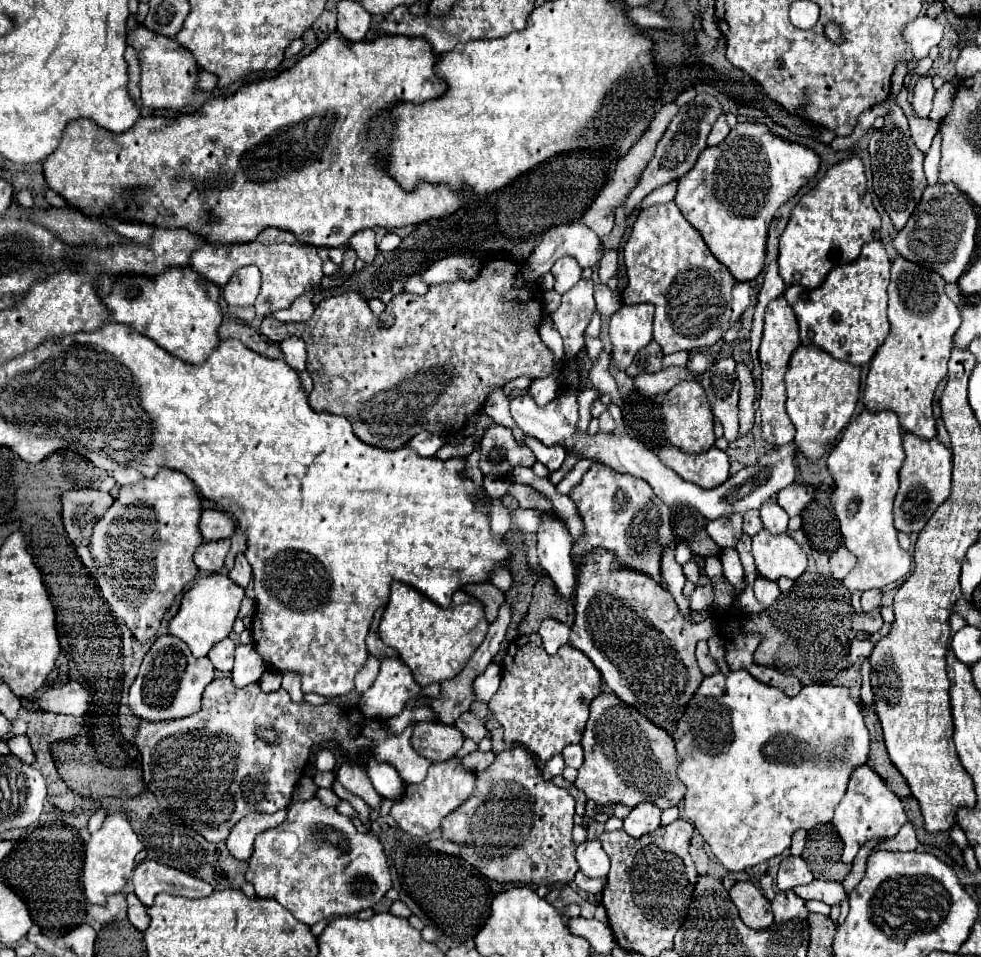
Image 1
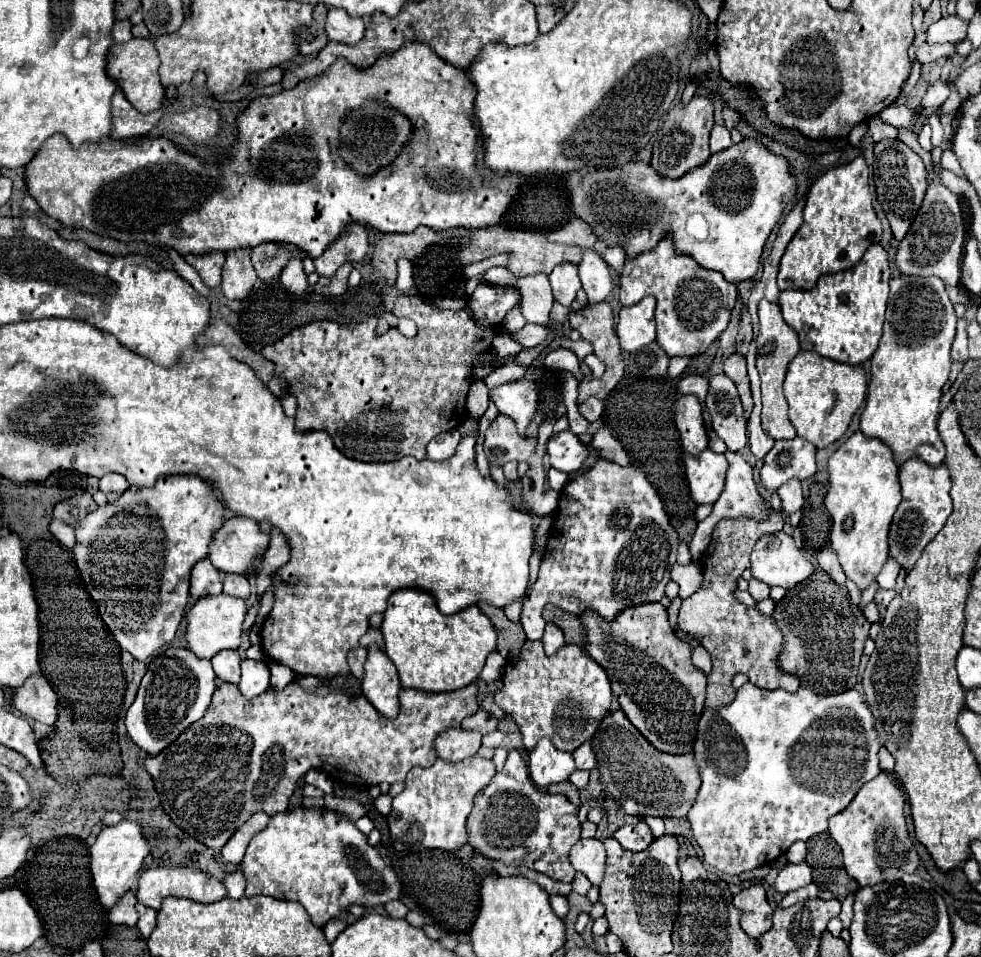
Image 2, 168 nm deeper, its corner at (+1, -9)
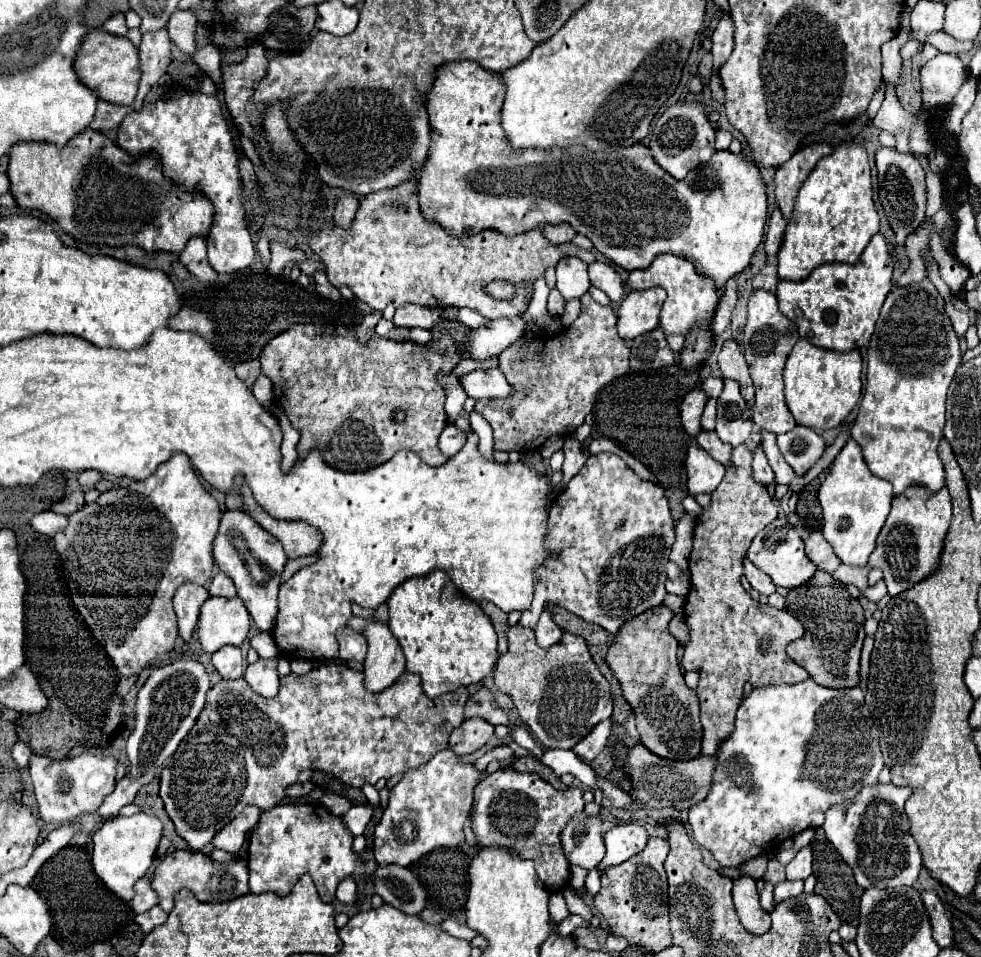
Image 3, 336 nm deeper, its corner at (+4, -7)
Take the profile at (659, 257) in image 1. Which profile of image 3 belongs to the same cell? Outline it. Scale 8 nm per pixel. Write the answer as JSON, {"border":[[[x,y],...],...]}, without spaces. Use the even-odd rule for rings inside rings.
{"border":[[[660,254],[660,256],[656,256],[656,260],[652,262],[650,268],[630,272],[628,284],[630,284],[632,290],[662,286],[668,292],[668,298],[666,298],[666,302],[662,306],[662,312],[660,312],[660,328],[666,332],[666,336],[668,334],[686,336],[694,322],[706,320],[708,316],[712,316],[716,312],[718,304],[720,304],[714,282],[706,276],[696,274],[692,262],[688,262],[686,258],[674,256],[674,254]]]}

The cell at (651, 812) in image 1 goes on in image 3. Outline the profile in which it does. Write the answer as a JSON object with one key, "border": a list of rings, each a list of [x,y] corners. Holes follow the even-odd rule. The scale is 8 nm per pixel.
{"border":[[[632,822],[632,824],[618,824],[618,826],[610,828],[604,834],[604,840],[606,840],[606,856],[598,864],[600,874],[606,868],[618,866],[624,860],[632,858],[634,854],[638,854],[640,850],[644,850],[644,846],[648,842],[648,834],[642,824]]]}

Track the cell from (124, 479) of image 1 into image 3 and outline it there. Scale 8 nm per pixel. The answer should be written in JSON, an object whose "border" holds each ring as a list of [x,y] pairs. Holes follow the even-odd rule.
{"border":[[[86,470],[86,472],[82,472],[82,474],[78,476],[78,484],[82,486],[82,490],[90,490],[90,488],[94,488],[94,486],[96,486],[96,482],[98,482],[100,478],[102,478],[102,476],[100,476],[100,472]]]}

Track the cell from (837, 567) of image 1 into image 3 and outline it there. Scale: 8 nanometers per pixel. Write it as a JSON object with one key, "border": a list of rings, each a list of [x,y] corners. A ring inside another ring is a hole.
{"border":[[[810,532],[810,536],[806,538],[806,554],[820,570],[828,574],[832,574],[840,566],[838,556],[832,552],[830,544],[824,540],[820,532]]]}

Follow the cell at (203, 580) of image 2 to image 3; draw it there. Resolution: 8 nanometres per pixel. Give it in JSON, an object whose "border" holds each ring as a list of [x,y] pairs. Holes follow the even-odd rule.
{"border":[[[182,584],[174,594],[174,612],[178,620],[178,636],[188,644],[198,624],[198,614],[208,598],[208,590],[198,584]]]}

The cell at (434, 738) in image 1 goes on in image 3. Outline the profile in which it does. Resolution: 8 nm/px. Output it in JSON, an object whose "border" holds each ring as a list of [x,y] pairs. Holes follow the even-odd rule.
{"border":[[[468,718],[450,736],[450,750],[458,756],[480,750],[494,736],[494,724],[484,718]]]}

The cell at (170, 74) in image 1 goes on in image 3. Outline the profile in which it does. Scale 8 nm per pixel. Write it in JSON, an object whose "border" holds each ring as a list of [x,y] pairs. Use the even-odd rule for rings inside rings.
{"border":[[[92,28],[76,54],[74,70],[78,80],[90,88],[100,100],[112,102],[112,104],[124,104],[130,106],[134,102],[134,92],[138,90],[138,50],[126,36],[114,36],[108,34],[102,28]]]}

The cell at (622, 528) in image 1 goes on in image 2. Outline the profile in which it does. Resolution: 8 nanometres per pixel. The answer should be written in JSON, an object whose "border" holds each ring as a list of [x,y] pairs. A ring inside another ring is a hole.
{"border":[[[597,460],[589,472],[573,476],[561,490],[559,510],[555,514],[555,524],[549,534],[547,554],[541,562],[539,578],[533,584],[529,598],[523,600],[521,622],[527,640],[536,641],[543,637],[546,622],[541,618],[541,610],[547,602],[573,614],[595,608],[607,620],[613,620],[615,614],[621,612],[625,606],[659,602],[665,584],[671,580],[669,570],[675,564],[677,546],[677,532],[669,524],[665,506],[645,474],[635,466],[623,468],[607,460]]]}

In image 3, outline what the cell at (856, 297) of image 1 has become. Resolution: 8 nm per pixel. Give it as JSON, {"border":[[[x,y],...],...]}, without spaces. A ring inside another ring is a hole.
{"border":[[[876,234],[856,264],[822,264],[804,280],[780,280],[776,290],[778,308],[798,326],[800,338],[810,340],[814,346],[834,352],[862,348],[870,342],[882,302],[892,290],[892,268],[894,262],[888,254],[888,246],[884,238]]]}

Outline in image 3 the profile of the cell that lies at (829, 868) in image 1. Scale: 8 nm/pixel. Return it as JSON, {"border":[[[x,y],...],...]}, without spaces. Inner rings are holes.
{"border":[[[814,846],[814,850],[814,892],[828,900],[842,922],[858,926],[858,908],[864,890],[856,884],[852,868],[846,864],[842,866],[842,858],[834,850],[834,846]],[[834,858],[836,862],[832,862]]]}

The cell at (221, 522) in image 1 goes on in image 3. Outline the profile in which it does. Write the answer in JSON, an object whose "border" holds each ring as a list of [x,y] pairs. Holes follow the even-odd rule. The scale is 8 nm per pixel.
{"border":[[[224,510],[218,534],[214,538],[214,560],[218,568],[234,580],[238,596],[244,600],[258,630],[272,632],[278,614],[280,576],[288,560],[282,544],[242,510]]]}

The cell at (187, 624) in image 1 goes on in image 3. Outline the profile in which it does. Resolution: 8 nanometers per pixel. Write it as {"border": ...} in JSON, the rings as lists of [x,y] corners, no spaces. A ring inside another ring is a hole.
{"border":[[[210,596],[202,606],[198,622],[200,644],[206,654],[216,652],[222,646],[242,646],[250,630],[250,612],[240,596],[218,598]]]}

